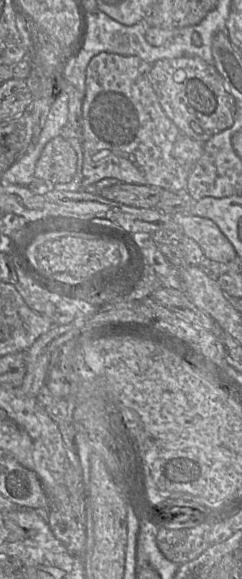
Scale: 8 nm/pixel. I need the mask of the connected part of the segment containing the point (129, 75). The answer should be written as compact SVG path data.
M101 52L89 62L82 107L83 188L94 186L105 178L116 178L122 183L157 186L170 192L187 190L188 178L194 167L182 166L172 155L173 146L182 132L158 101L150 81L151 68L152 64L139 56L110 52Z

